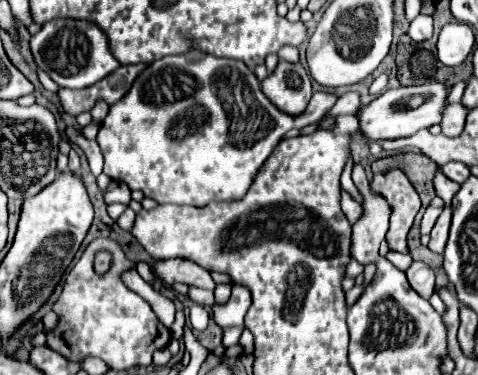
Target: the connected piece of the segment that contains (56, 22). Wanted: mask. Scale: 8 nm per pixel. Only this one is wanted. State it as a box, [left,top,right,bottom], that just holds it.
[30,19,120,89]

